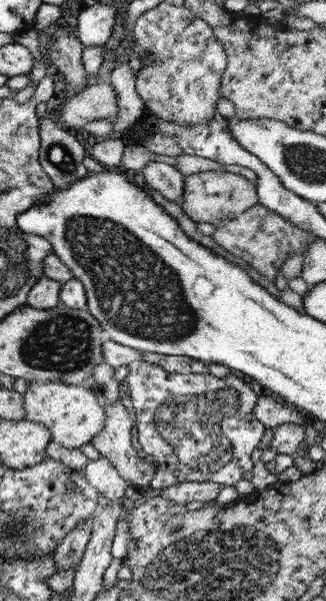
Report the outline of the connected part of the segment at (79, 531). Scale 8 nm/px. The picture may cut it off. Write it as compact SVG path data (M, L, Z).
M96 510L88 517L84 517L55 548L52 558L59 573L65 573L69 569L73 570L80 562L85 544L89 539L90 523L95 513Z

